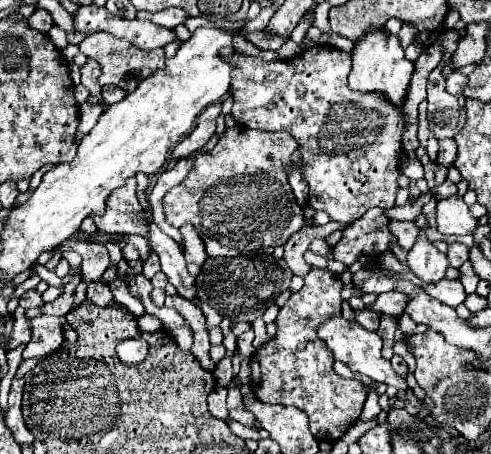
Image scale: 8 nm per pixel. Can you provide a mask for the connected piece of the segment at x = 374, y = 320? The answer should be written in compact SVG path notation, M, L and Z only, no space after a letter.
M367 309L363 311L353 310L356 321L362 325L365 329L376 332L380 325L380 315L369 311Z

